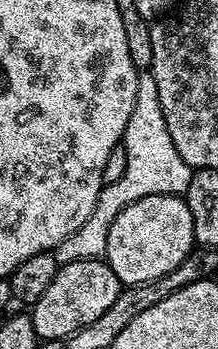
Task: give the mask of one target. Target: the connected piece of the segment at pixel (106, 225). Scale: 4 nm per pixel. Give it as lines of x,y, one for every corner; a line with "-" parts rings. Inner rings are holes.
142,70
137,76
135,105
131,109
131,117
127,117
123,146
127,153
123,177
119,177
119,181
114,183
105,183
95,201
95,209
91,209
91,217
87,217
87,221
83,221
83,225
79,225
75,233
71,233
66,239
59,241
57,247
52,248
58,264
101,259
105,254
107,233
124,207
148,195
184,196
189,187
194,168
189,167
183,157
179,157
179,149
175,149
175,141
171,141
171,133
167,133
167,121
163,121
159,89
155,89
152,70

